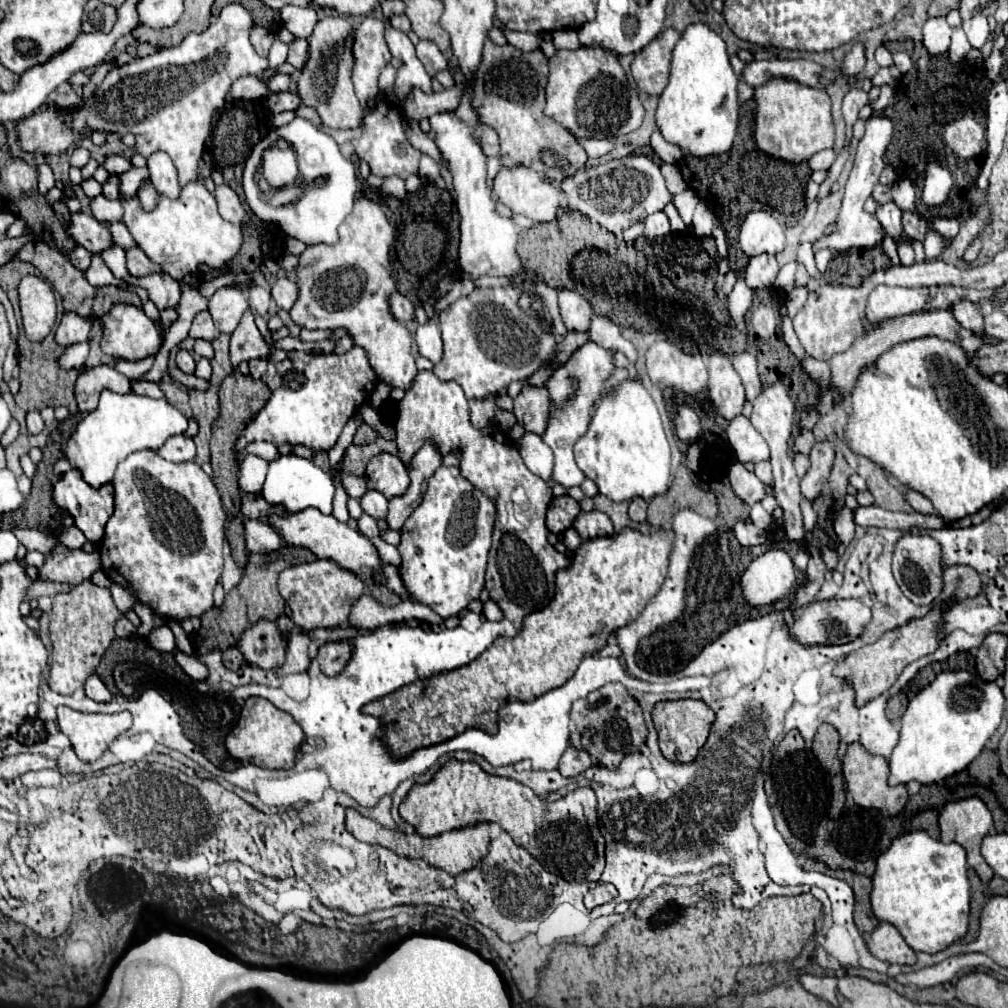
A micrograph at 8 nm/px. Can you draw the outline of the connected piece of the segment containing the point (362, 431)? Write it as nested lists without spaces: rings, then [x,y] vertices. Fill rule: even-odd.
[[[361,424],[361,426],[357,428],[357,434],[355,434],[353,442],[355,442],[355,444],[367,444],[367,442],[371,442],[371,440],[375,440],[375,430],[373,430],[371,426],[367,426],[367,424]]]

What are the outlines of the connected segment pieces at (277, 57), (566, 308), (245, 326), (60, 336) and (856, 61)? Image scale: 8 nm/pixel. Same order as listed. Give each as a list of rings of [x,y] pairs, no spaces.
[[[277,38],[273,40],[271,50],[269,50],[269,68],[263,72],[263,78],[271,78],[271,76],[275,74],[275,68],[285,62],[287,50],[289,50],[287,42],[281,42],[281,40],[277,40]]]
[[[559,290],[559,312],[567,330],[589,330],[591,306],[573,290]]]
[[[247,310],[243,314],[239,326],[231,334],[229,352],[231,352],[233,368],[237,368],[241,362],[249,360],[251,356],[267,356],[269,354],[269,346],[265,344],[261,332],[257,330],[251,310]]]
[[[65,312],[57,332],[55,332],[55,342],[57,344],[75,344],[75,342],[85,342],[89,336],[89,320],[77,316],[75,312]]]
[[[855,44],[853,50],[843,58],[843,72],[845,74],[859,74],[865,66],[865,52],[861,44]]]

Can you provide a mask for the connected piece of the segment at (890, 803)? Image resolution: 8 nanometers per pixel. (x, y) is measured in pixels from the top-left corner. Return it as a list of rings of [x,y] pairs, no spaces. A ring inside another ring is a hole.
[[[857,742],[847,746],[845,758],[843,758],[843,776],[845,776],[845,782],[847,782],[847,790],[851,792],[855,804],[859,804],[863,808],[877,808],[887,816],[897,816],[907,804],[907,798],[909,798],[907,786],[905,784],[897,784],[897,786],[887,784],[887,776],[889,776],[887,760],[883,756],[869,754]]]

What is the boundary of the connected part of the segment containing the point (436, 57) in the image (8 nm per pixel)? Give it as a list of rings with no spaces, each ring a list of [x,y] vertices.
[[[421,40],[415,48],[417,48],[417,56],[419,56],[419,60],[423,62],[425,70],[427,70],[431,76],[433,76],[437,70],[447,68],[447,58],[445,58],[445,54],[437,48],[435,42]]]

